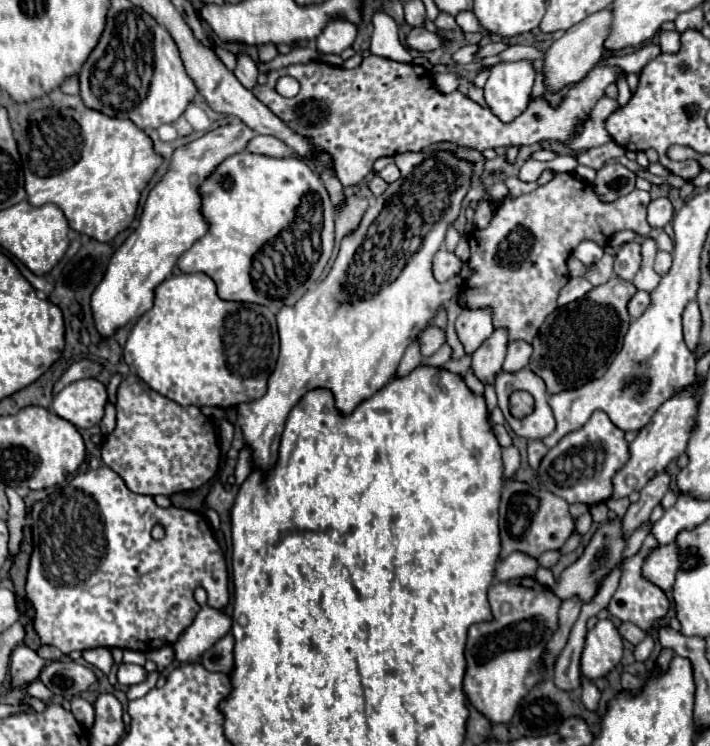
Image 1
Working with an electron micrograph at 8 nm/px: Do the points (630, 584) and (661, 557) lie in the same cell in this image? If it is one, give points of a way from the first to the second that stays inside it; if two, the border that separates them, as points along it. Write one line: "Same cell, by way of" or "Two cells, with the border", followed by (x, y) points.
Two cells, with the border (658, 545), (656, 549), (649, 551), (647, 556), (644, 556), (640, 572), (649, 583), (653, 583), (653, 585), (658, 587)

